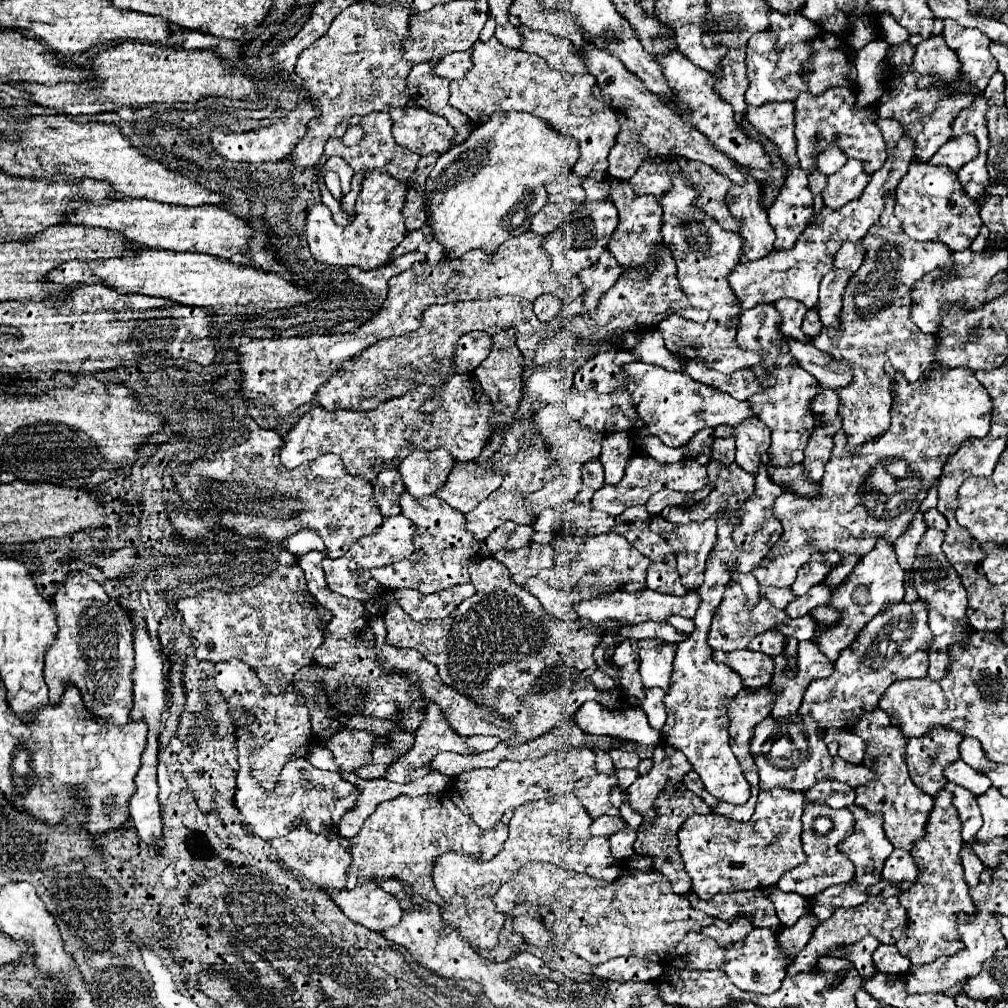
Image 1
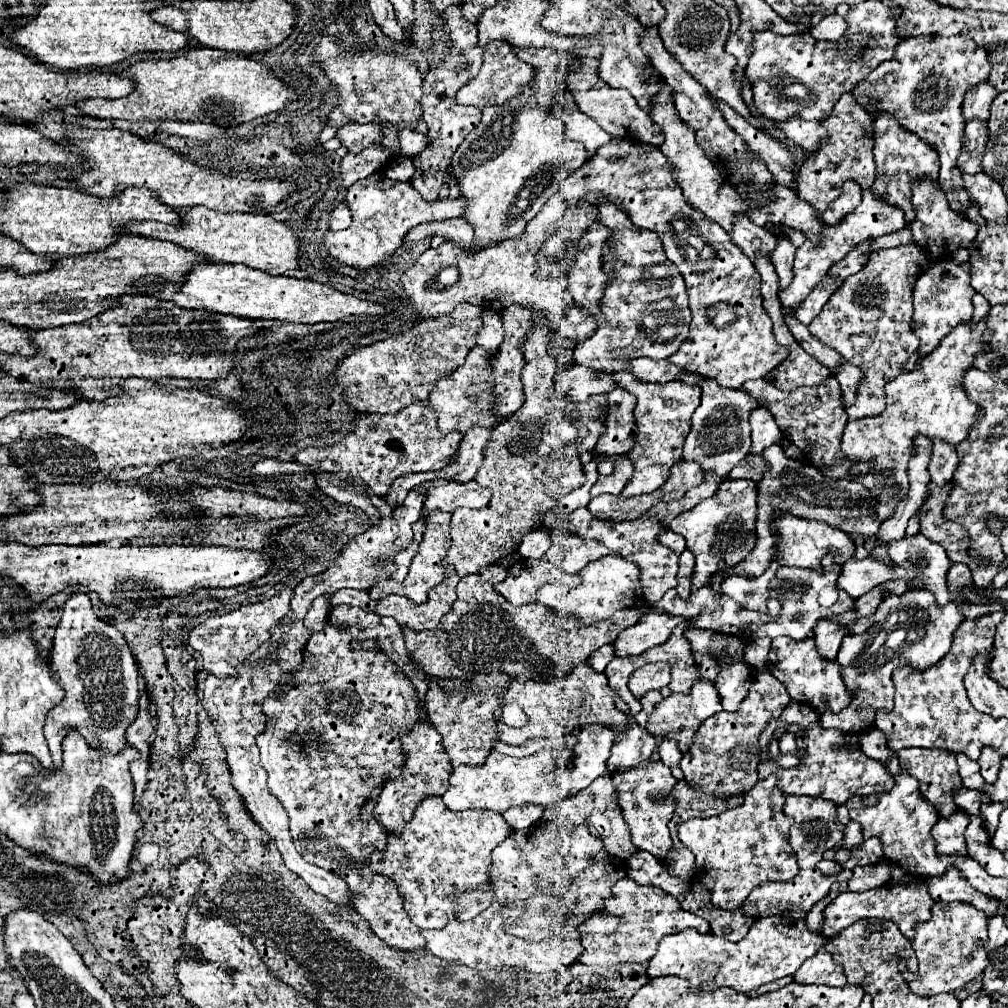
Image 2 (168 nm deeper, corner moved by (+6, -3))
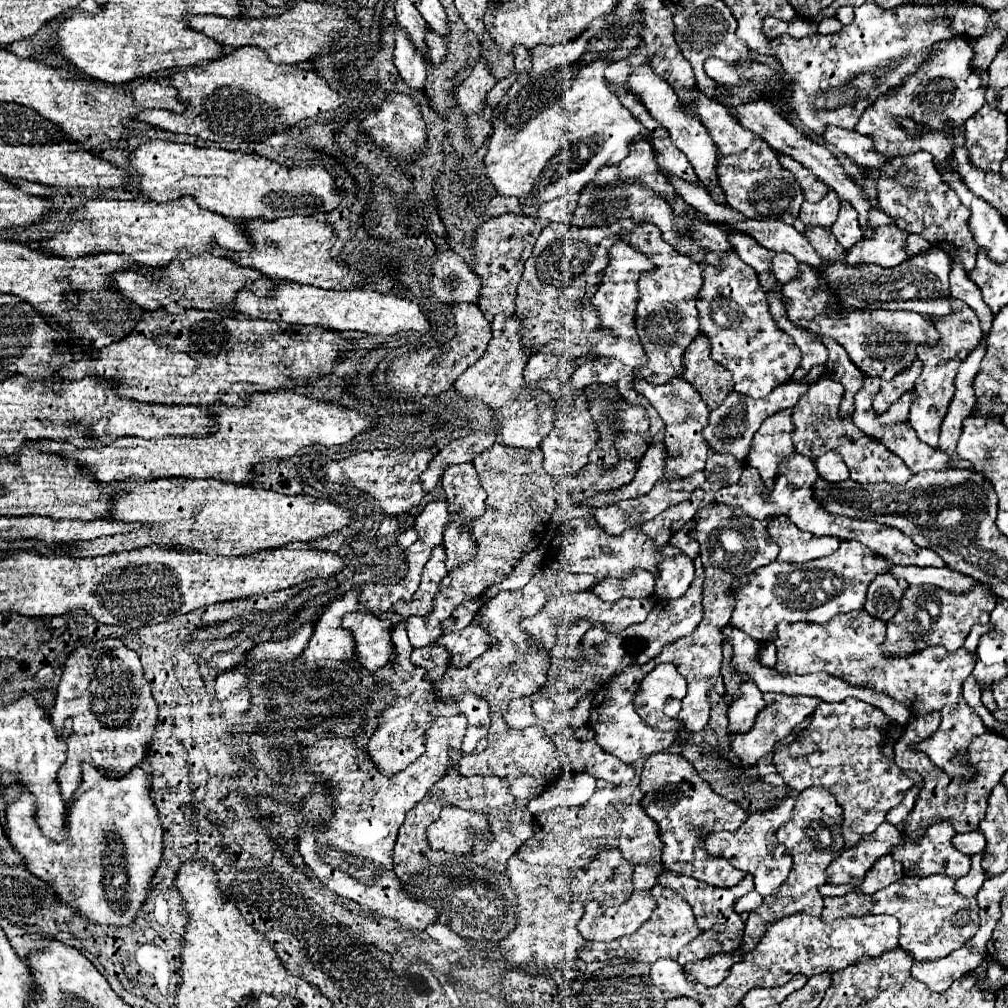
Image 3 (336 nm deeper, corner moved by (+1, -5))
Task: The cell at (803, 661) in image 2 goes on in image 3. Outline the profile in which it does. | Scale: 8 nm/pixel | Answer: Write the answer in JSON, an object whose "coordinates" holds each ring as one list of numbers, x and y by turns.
{"coordinates":[[849,611,843,615,835,615,823,625,817,623,779,623,777,639,773,641,777,647,777,665,779,673,797,673,807,675,815,671,827,671,829,675,841,677,851,685,869,687,881,693,891,695,911,709,911,713,925,715,931,711,941,713,941,729,915,745,919,751,925,751,931,761,941,767,951,777,961,783,973,781,975,777,963,779,963,771,971,769,967,763,967,747,969,743,983,733,989,733,981,719,973,713,973,709,963,699,963,681,971,675,976,663,976,649,980,638,991,629,991,625,975,625,971,629,964,644,957,651,947,651,941,645,925,647,919,653,907,657,891,657,879,651,879,645,885,641,885,621,871,617,867,611]]}

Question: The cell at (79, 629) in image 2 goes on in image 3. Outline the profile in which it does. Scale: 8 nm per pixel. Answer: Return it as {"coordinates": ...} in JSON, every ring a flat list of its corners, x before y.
{"coordinates":[[103,639,97,643,97,649,87,649,79,643,65,663,51,723,61,731,67,717,73,721,71,733,65,741,67,759,57,773,65,805,71,803,73,793,81,785,83,763,89,763,109,779,119,779,145,759,147,747,151,747,151,741,155,739,155,727,159,721,157,703,143,677,139,655,127,649,121,639]]}

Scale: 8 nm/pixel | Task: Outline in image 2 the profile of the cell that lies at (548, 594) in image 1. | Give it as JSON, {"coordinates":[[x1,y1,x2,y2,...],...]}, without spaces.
{"coordinates":[[606,555,602,559,592,561,582,571,582,583,578,587,568,585,542,585,538,589,536,601,554,609,556,613,562,613,570,619,578,619,582,623,596,623,604,621,606,617,612,617,618,609,632,607,642,599,642,585,638,579,638,567,618,555]]}

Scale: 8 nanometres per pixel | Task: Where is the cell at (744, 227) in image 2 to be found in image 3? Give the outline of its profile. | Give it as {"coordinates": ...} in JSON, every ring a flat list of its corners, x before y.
{"coordinates":[[775,255,771,271,777,277,777,281,785,285,799,277,799,263,795,261,793,255]]}

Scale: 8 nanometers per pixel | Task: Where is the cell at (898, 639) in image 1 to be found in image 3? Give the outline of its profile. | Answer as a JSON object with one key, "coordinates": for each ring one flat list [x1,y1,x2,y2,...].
{"coordinates":[[975,583,969,593,949,593,937,587,915,587,909,585,905,591,905,603,899,613,887,623,887,641,881,645,885,655,911,655,927,645,943,645,955,651,963,645,975,623,989,623,989,615,997,605,989,583]]}

